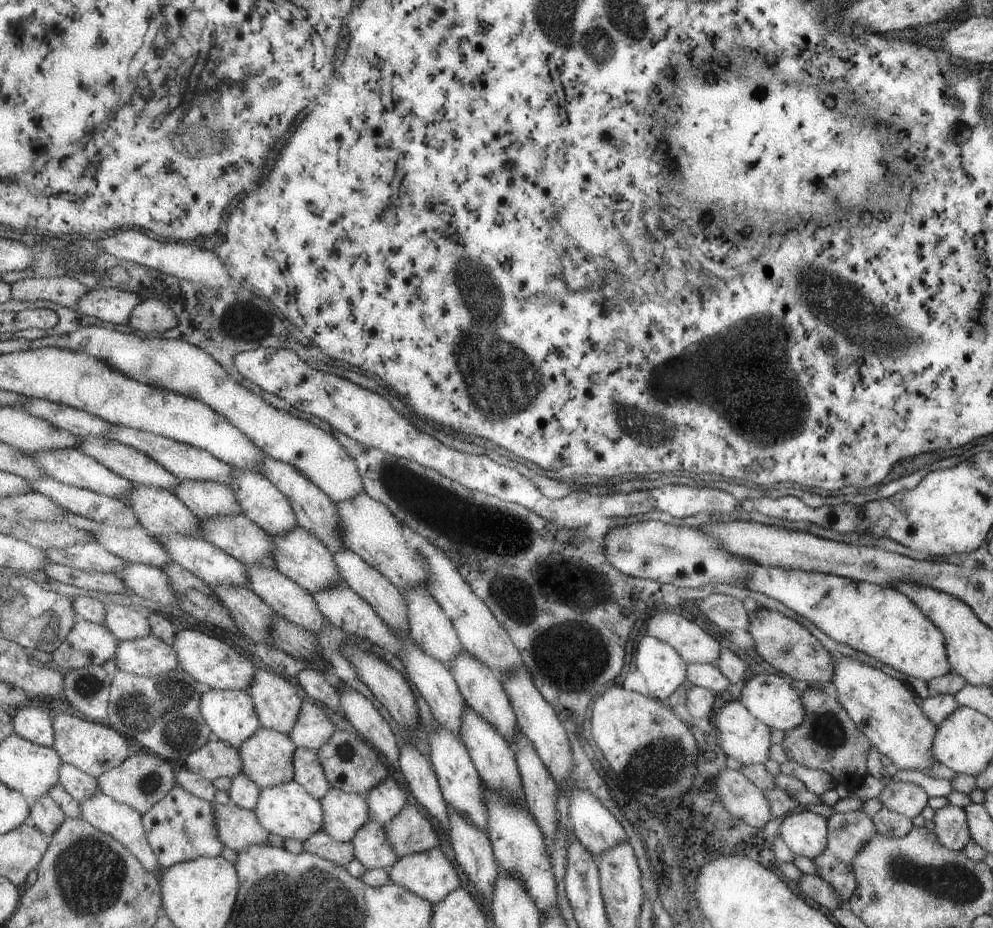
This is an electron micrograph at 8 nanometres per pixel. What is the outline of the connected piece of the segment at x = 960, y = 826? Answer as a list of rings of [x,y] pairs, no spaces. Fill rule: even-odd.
[[[946,804],[942,808],[935,809],[932,817],[932,832],[937,837],[939,844],[947,850],[961,851],[963,846],[971,840],[965,820],[962,808]]]

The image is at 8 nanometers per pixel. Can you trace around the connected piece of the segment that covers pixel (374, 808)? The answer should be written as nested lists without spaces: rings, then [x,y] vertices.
[[[393,776],[385,778],[385,781],[367,792],[365,797],[369,802],[370,820],[380,822],[382,825],[399,816],[409,802],[407,790],[403,790],[403,786],[395,782]]]

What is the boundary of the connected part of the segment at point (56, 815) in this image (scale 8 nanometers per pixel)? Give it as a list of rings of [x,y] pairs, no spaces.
[[[50,794],[32,801],[31,805],[29,822],[51,837],[67,820],[65,811]]]

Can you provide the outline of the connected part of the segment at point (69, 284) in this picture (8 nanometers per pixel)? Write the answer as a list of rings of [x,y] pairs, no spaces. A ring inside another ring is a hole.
[[[40,278],[12,283],[13,299],[21,302],[51,300],[74,309],[77,302],[89,294],[89,287],[74,278]]]

